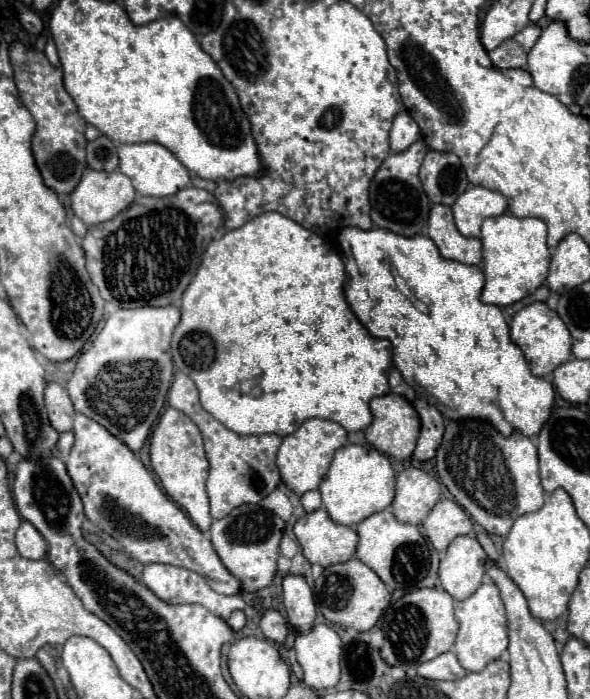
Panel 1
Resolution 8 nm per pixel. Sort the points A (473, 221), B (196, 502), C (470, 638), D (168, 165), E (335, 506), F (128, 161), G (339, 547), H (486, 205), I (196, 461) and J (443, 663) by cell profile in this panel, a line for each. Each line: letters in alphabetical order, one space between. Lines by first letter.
A H
B I
C
D F
E
G
J

